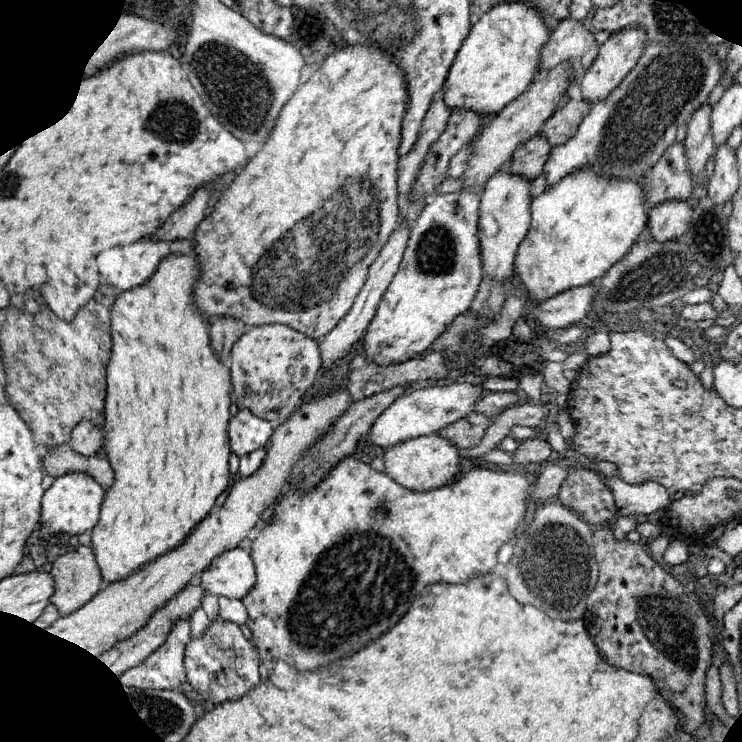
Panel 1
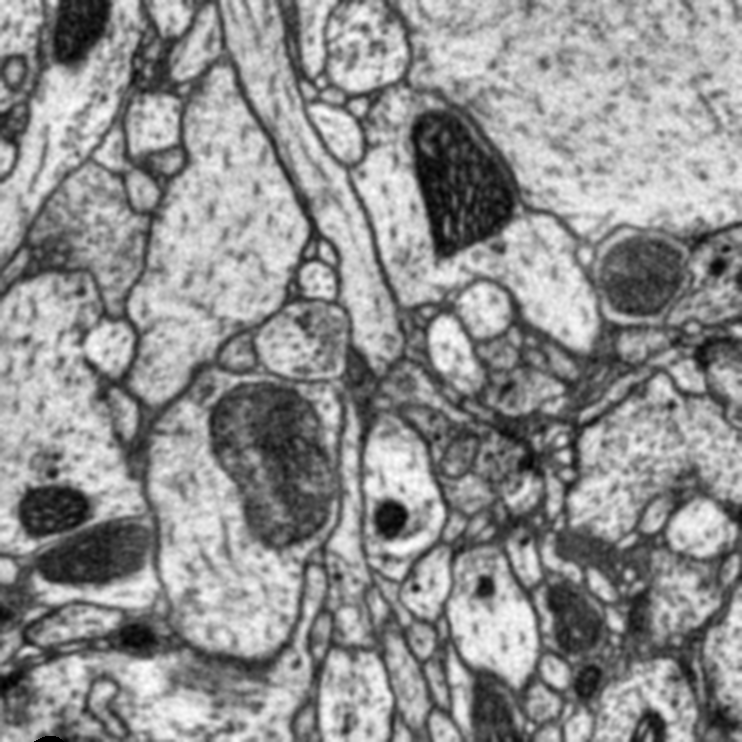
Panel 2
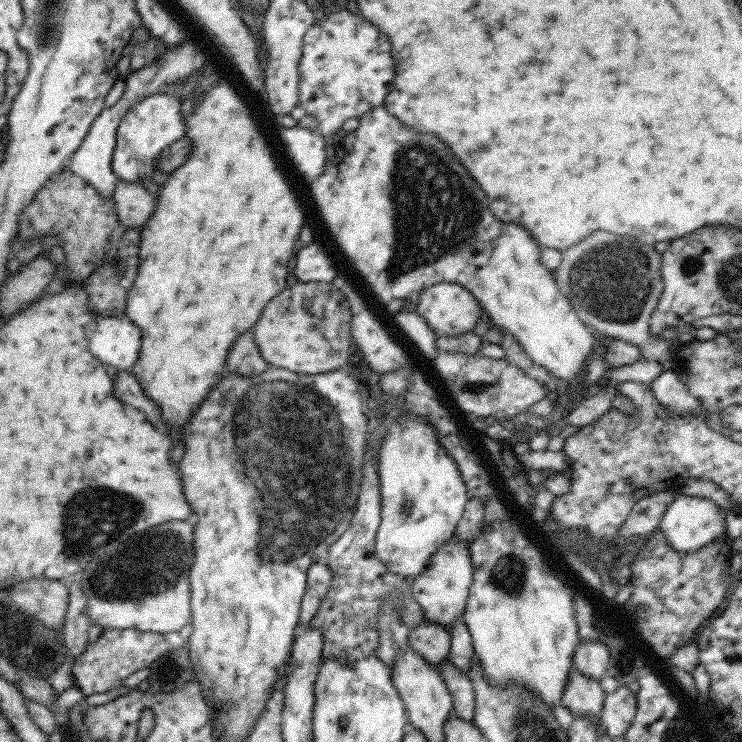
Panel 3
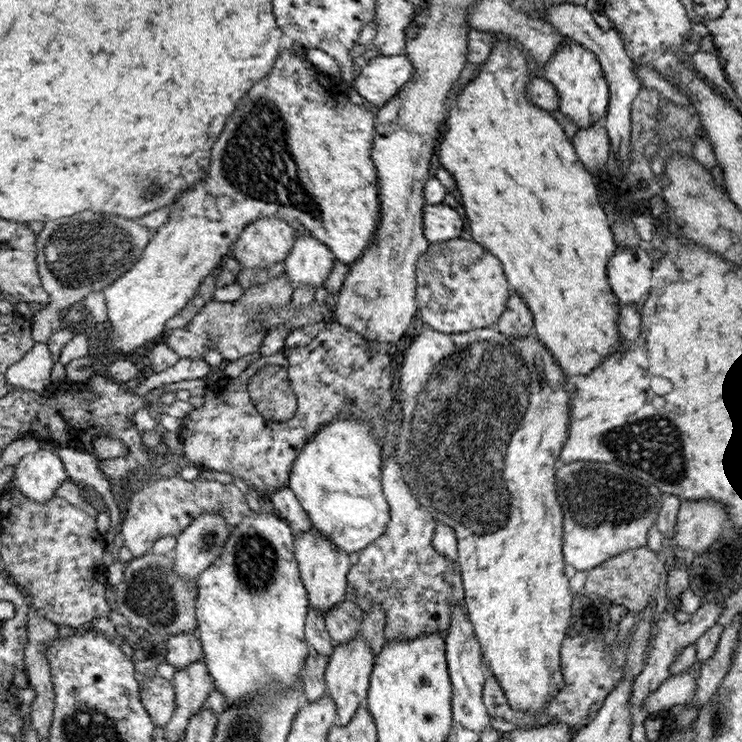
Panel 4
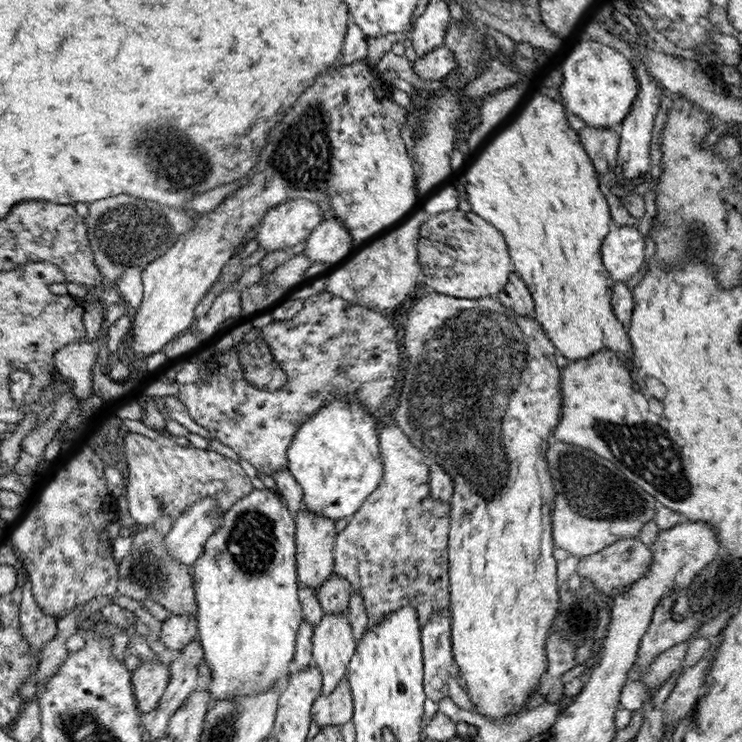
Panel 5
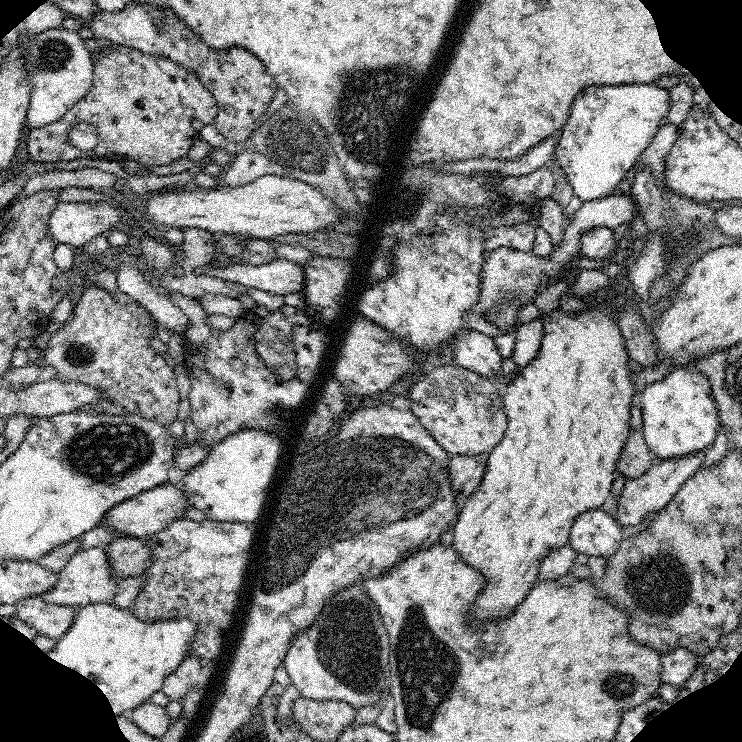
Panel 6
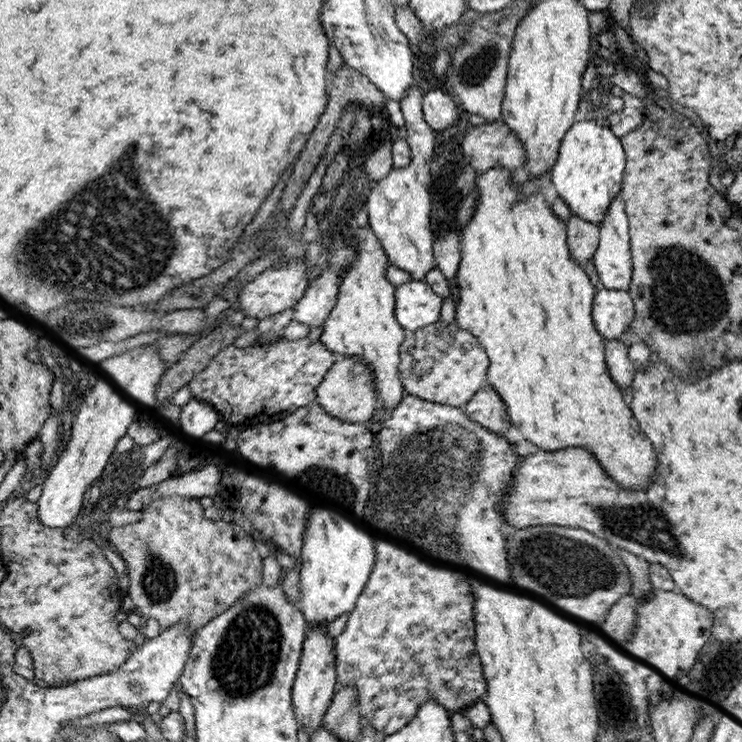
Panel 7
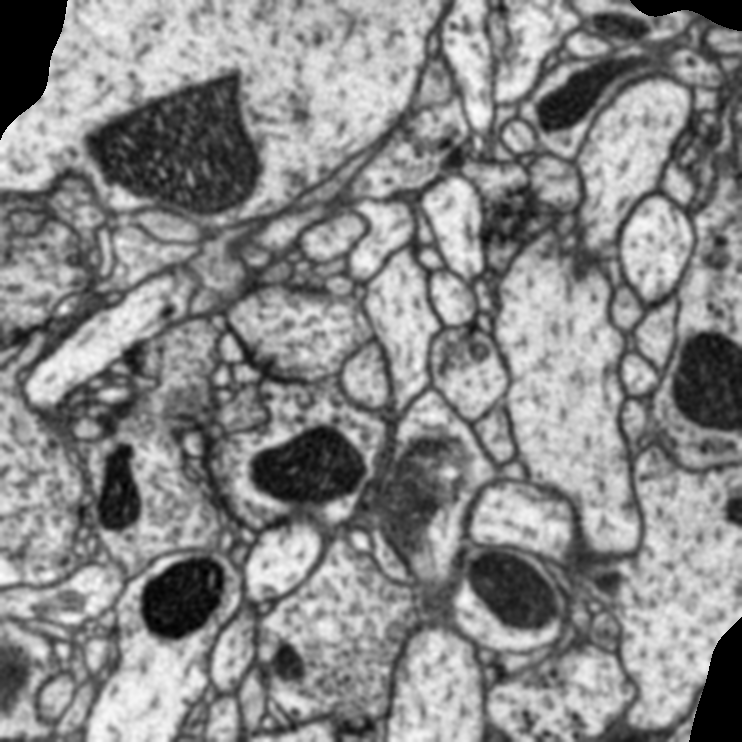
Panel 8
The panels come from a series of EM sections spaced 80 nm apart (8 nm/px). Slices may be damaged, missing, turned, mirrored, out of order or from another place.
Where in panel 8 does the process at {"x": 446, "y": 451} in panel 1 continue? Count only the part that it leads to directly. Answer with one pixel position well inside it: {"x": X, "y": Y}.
{"x": 324, "y": 242}

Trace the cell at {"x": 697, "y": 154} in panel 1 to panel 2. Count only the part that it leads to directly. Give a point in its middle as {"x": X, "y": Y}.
{"x": 547, "y": 737}

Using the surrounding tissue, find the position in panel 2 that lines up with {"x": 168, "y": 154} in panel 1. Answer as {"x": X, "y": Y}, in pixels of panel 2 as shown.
{"x": 64, "y": 482}

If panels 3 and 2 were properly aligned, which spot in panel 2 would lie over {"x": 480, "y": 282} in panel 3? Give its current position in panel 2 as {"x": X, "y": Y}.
{"x": 511, "y": 276}

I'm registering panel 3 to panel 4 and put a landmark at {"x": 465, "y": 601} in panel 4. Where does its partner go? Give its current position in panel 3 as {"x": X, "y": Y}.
{"x": 296, "y": 643}

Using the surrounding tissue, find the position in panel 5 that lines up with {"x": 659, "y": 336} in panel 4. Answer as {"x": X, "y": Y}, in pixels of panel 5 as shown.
{"x": 649, "y": 330}

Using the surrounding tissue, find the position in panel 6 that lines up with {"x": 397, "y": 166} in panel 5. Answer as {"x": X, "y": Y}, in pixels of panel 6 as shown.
{"x": 468, "y": 279}

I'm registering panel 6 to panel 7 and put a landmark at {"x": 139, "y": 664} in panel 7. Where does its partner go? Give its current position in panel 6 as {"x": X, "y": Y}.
{"x": 4, "y": 390}

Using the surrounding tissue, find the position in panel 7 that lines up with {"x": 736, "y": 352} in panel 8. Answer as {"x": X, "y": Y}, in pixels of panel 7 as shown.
{"x": 691, "y": 250}

